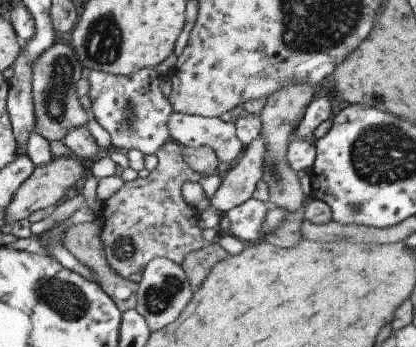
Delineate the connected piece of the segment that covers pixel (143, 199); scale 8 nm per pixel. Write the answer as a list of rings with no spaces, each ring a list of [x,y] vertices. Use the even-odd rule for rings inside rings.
[[[172,139],[166,146],[162,146],[162,150],[158,150],[157,158],[159,160],[157,167],[149,172],[147,177],[125,182],[121,189],[105,200],[101,210],[101,237],[112,270],[137,280],[144,276],[144,270],[148,264],[157,257],[168,258],[183,266],[192,252],[208,245],[207,241],[202,238],[202,228],[198,226],[198,218],[196,218],[198,214],[182,196],[182,182],[194,178],[194,170],[184,159],[184,147]]]

